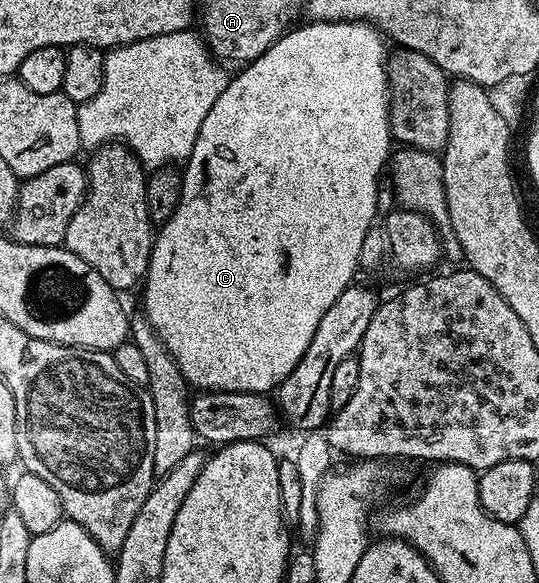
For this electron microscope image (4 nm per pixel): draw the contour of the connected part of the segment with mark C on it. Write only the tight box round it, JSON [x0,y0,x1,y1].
[143,21,391,395]

